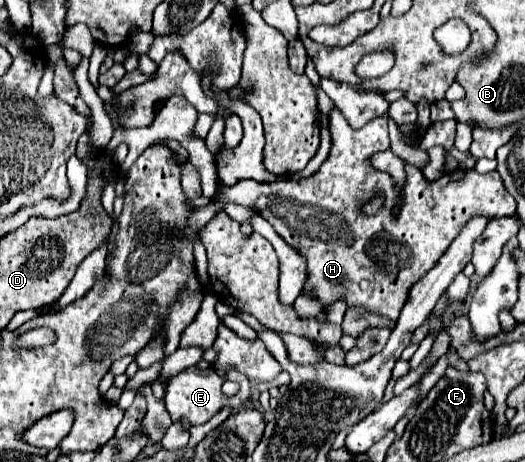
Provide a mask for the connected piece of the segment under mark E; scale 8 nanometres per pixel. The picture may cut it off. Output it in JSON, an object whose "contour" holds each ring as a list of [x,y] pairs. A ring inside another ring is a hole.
{"contour":[[[196,366],[182,370],[180,374],[176,374],[166,388],[166,410],[172,416],[172,422],[178,422],[182,418],[190,420],[192,424],[206,424],[222,406],[230,406],[232,410],[238,410],[250,396],[250,382],[242,372],[228,372],[224,378],[218,376],[214,370],[200,370]],[[224,380],[232,380],[240,384],[240,392],[236,396],[222,396],[222,382]]]}

